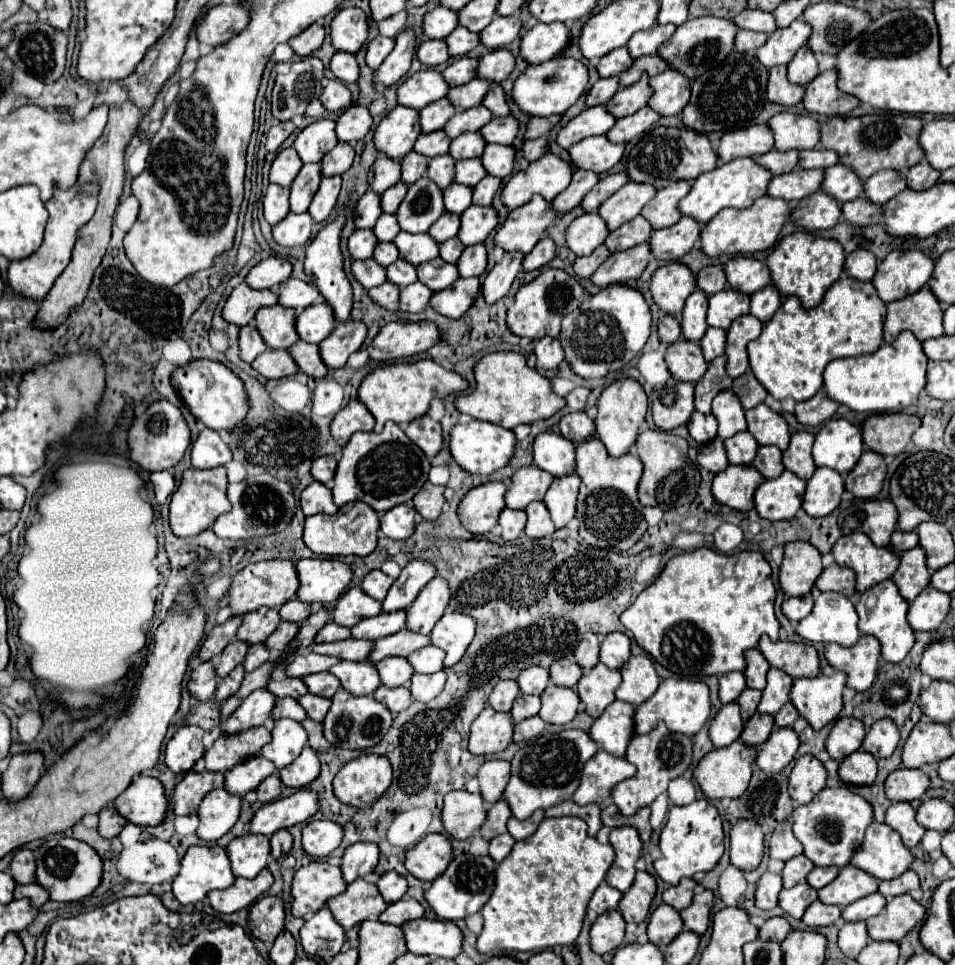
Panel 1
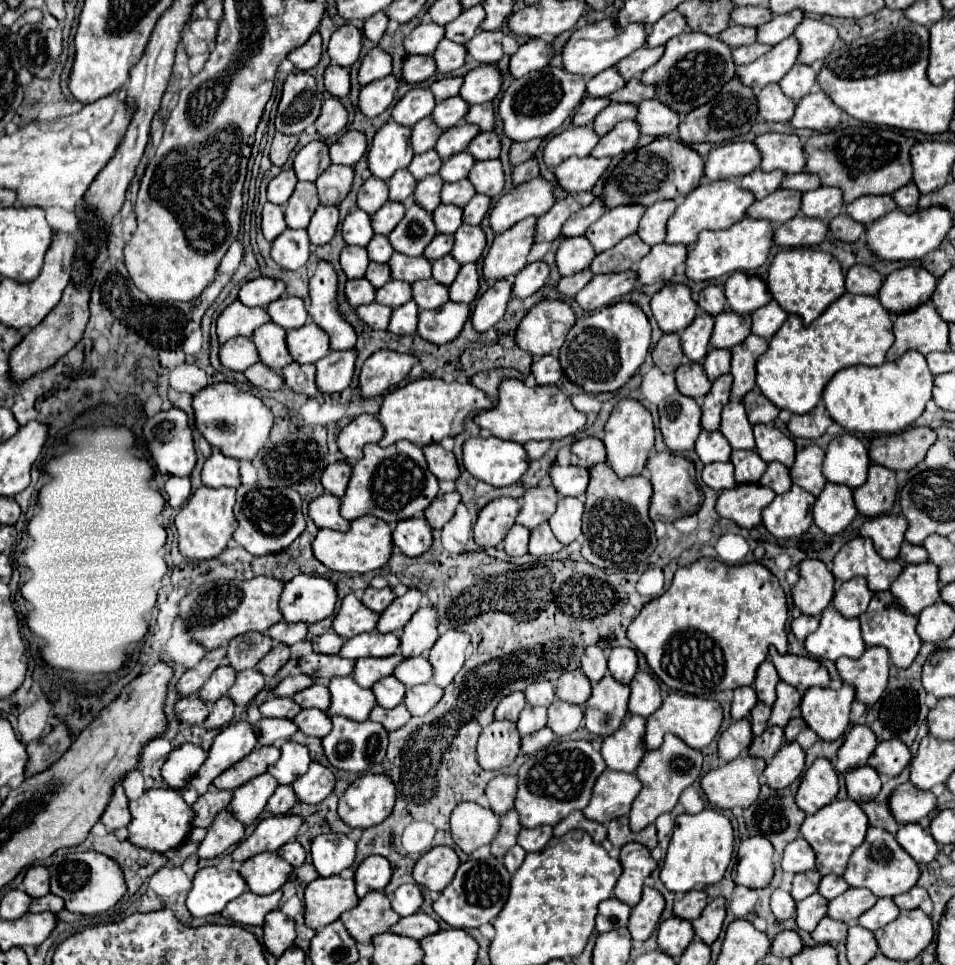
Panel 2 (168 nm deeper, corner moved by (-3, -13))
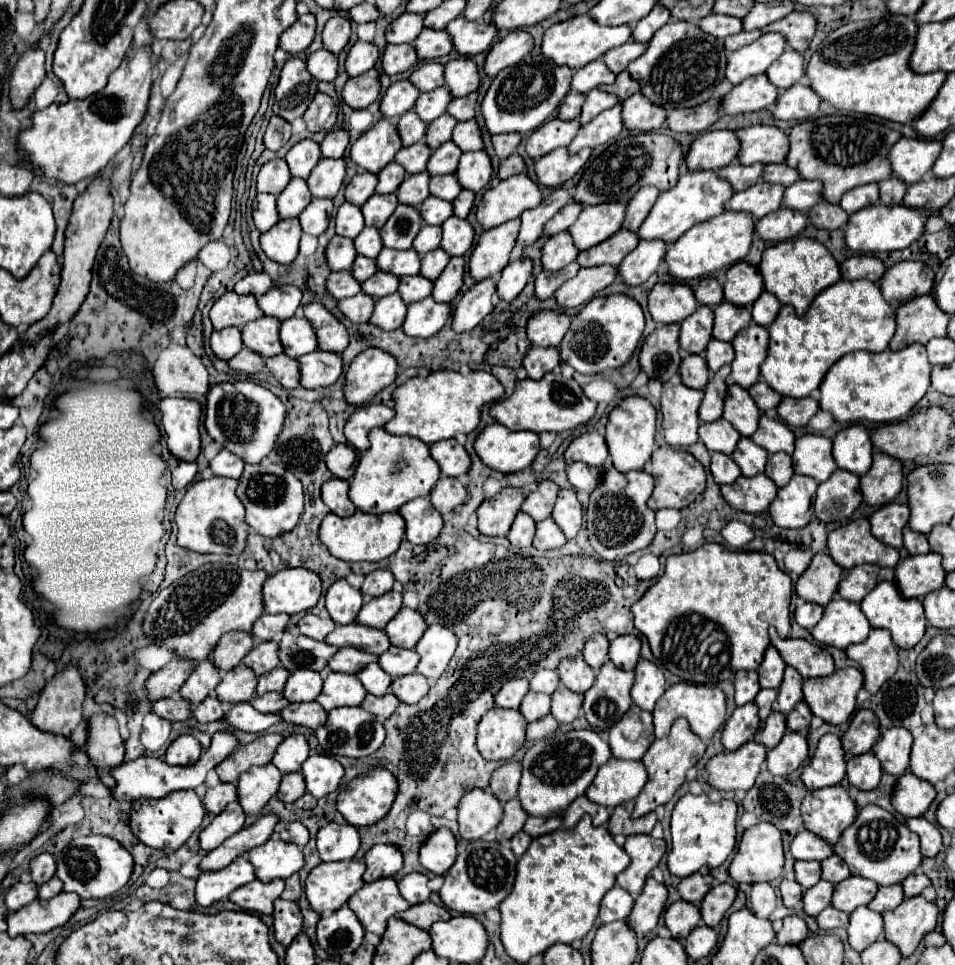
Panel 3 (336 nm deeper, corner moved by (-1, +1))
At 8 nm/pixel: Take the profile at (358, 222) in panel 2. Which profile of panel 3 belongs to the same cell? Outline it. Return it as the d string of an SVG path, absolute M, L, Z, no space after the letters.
M344 202L336 214L336 234L354 240L362 228L364 228L364 218L360 208L352 206L350 202Z

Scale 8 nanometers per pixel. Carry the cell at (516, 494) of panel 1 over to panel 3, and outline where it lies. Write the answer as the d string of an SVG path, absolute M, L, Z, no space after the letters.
M542 480L538 484L538 488L528 494L526 502L522 504L522 512L530 514L532 520L536 520L536 522L548 518L552 514L552 508L554 508L558 490L560 488L552 480Z

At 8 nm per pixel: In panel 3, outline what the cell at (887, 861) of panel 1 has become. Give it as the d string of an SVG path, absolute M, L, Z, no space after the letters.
M864 806L858 810L854 824L850 824L840 842L840 858L850 866L850 872L862 878L874 880L878 886L892 886L910 876L922 862L920 838L908 830L906 824L898 822L888 810L880 806Z

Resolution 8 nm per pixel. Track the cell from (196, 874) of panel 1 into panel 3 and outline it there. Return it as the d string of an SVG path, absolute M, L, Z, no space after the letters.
M236 858L230 866L218 872L202 872L198 876L196 884L196 902L200 906L210 906L226 896L230 896L236 888L252 882L254 876L254 866L246 858Z

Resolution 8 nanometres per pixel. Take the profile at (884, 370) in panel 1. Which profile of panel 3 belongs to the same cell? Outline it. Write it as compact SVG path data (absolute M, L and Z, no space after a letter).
M912 344L906 346L904 350L892 352L884 350L880 354L874 352L850 352L844 358L840 358L826 374L826 378L820 384L820 410L830 412L832 418L840 424L850 424L858 420L868 420L868 422L900 422L904 420L902 416L908 416L912 408L922 400L930 386L930 372L932 364L928 362L926 348L922 344Z

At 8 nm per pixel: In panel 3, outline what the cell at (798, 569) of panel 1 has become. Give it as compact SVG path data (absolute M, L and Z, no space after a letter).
M814 554L810 566L796 582L796 594L808 602L826 606L842 580L844 570L828 556L828 554Z

